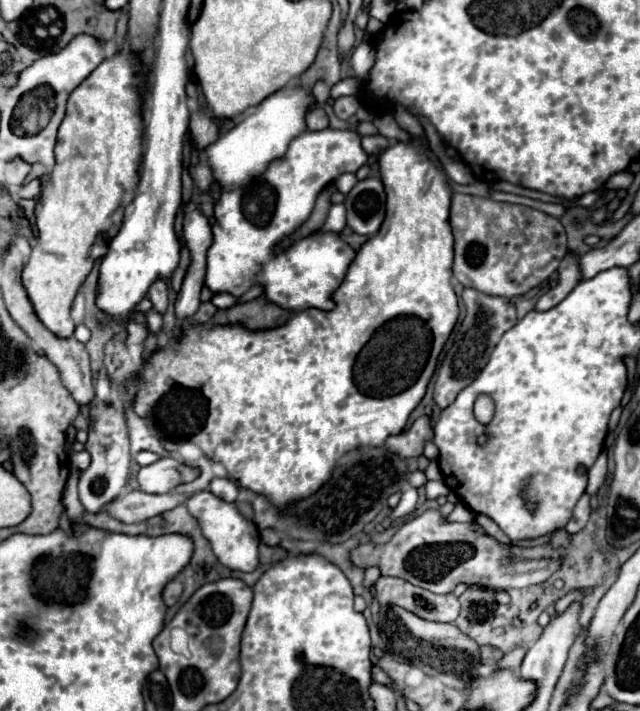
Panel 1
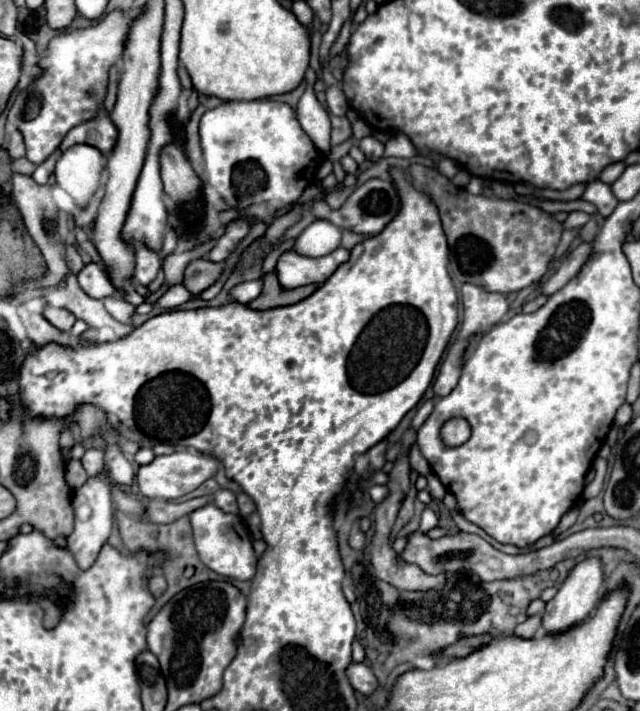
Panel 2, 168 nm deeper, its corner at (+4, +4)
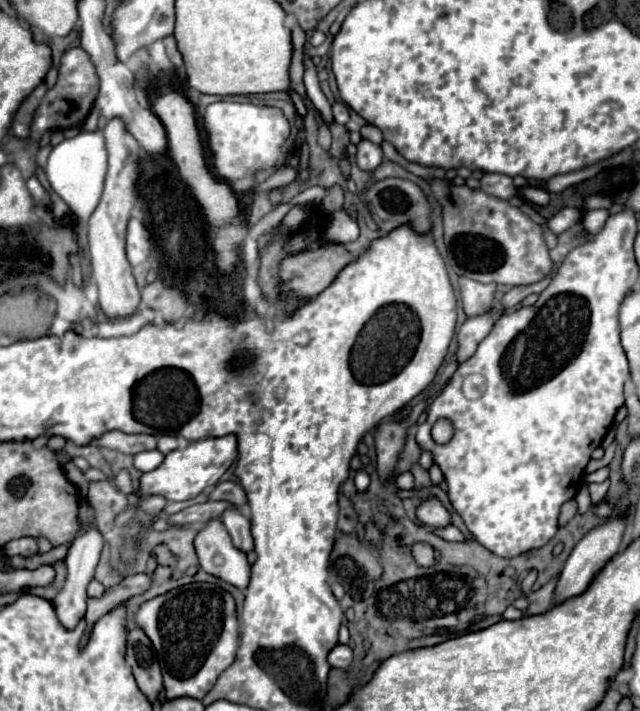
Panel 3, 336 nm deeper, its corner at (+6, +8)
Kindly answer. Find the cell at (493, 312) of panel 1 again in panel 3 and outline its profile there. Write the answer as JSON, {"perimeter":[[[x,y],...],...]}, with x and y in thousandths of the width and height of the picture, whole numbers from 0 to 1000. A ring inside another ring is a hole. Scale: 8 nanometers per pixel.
{"perimeter":[[[719,390],[716,404],[719,404],[719,415],[722,415],[722,429],[725,429],[725,437],[731,446],[750,443],[769,432],[775,398],[747,398],[741,392]]]}

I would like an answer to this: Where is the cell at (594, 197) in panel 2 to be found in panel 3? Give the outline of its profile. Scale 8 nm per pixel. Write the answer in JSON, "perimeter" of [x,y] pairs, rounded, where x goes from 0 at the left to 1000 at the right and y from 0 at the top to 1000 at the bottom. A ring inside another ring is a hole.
{"perimeter":[[[928,294],[928,297],[916,297],[916,300],[913,300],[913,308],[909,308],[909,316],[916,319],[916,325],[919,325],[922,331],[931,331],[931,328],[944,319],[950,302],[953,302],[950,294]]]}

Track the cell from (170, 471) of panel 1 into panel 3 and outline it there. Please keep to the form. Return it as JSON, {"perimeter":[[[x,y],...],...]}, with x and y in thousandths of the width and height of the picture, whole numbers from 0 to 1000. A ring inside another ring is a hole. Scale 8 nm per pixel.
{"perimeter":[[[366,612],[303,620],[291,632],[266,634],[250,657],[244,657],[234,665],[225,665],[219,677],[219,696],[253,696],[263,705],[303,702],[322,685],[338,682],[369,646],[372,646],[372,617]]]}

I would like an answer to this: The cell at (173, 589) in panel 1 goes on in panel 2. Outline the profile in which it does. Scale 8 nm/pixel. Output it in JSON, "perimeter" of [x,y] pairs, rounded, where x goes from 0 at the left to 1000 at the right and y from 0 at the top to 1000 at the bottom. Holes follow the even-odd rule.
{"perimeter":[[[241,809],[241,812],[234,814],[231,826],[234,826],[234,834],[238,834],[241,840],[250,840],[250,837],[259,831],[259,826],[263,826],[259,812],[256,812],[256,809]]]}

